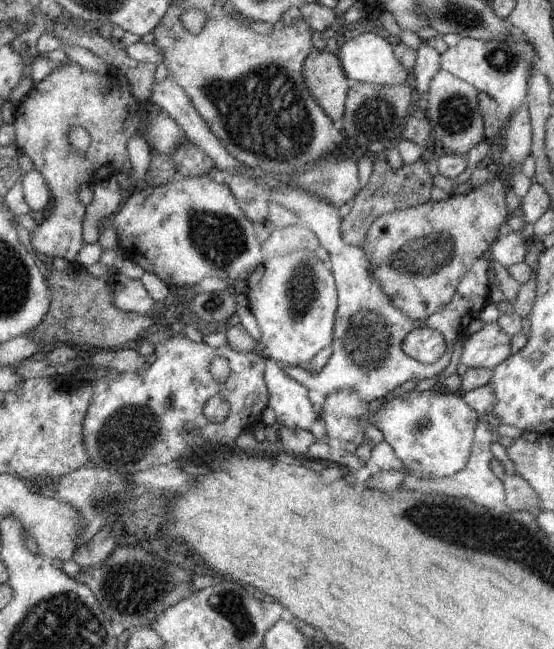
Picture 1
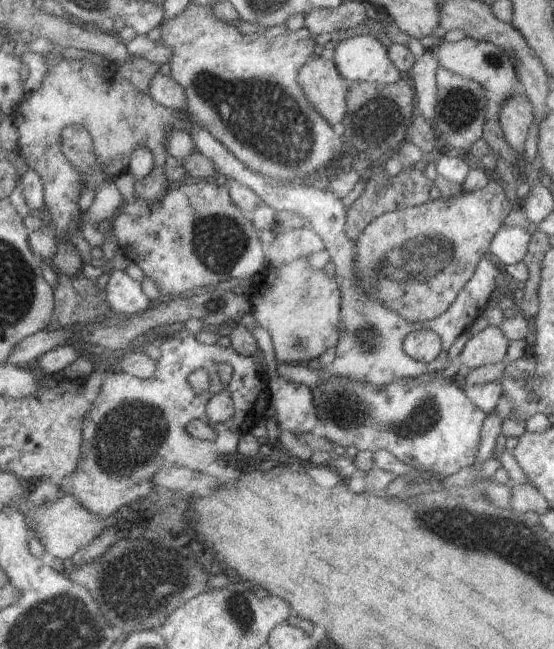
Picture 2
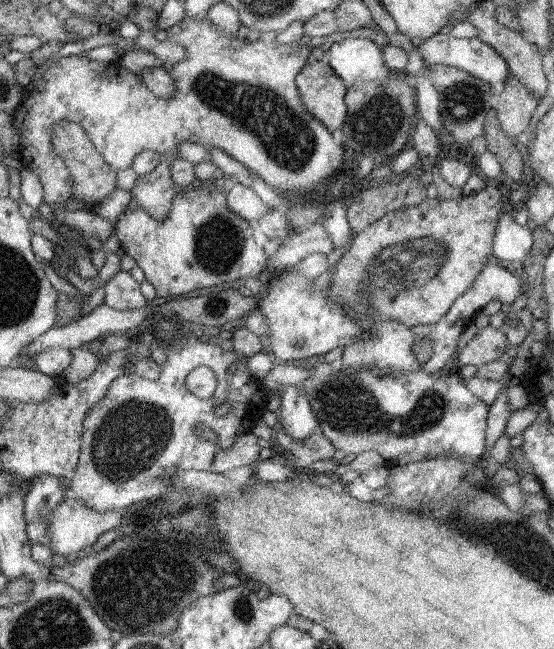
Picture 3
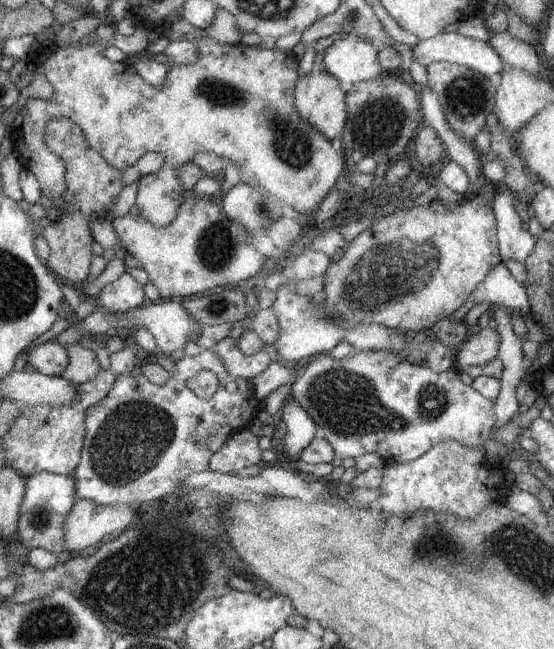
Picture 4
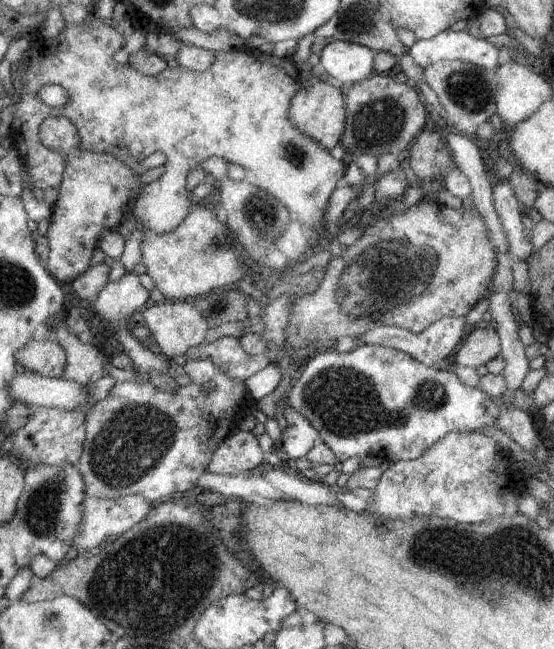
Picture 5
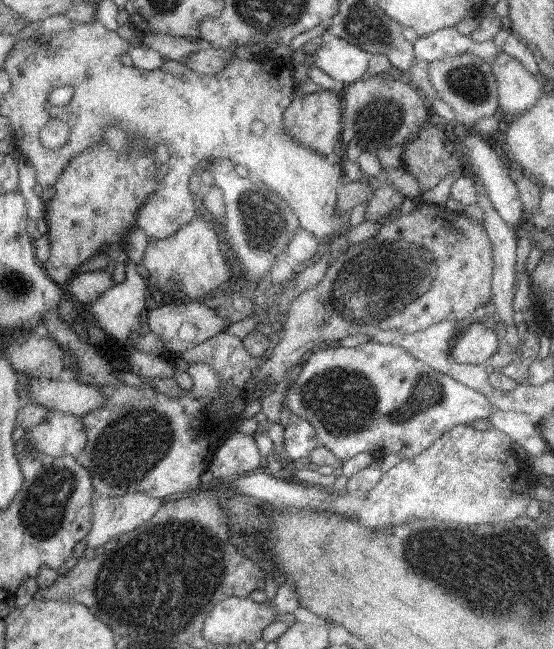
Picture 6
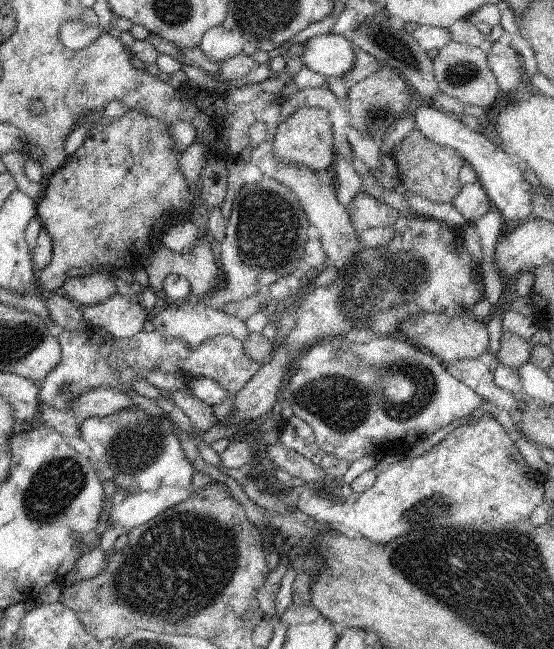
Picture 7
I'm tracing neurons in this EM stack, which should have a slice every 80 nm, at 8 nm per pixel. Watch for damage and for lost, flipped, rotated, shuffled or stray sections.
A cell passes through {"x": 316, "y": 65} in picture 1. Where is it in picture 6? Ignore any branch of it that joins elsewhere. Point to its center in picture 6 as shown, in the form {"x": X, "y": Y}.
{"x": 315, "y": 121}

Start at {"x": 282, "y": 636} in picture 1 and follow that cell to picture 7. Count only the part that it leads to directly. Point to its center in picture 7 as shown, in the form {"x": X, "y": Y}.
{"x": 310, "y": 645}

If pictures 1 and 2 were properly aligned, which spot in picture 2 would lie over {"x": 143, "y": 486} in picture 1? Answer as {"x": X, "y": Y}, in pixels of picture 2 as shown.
{"x": 143, "y": 486}

